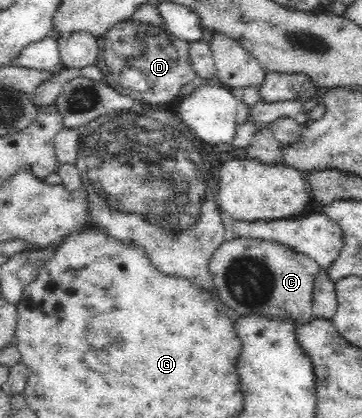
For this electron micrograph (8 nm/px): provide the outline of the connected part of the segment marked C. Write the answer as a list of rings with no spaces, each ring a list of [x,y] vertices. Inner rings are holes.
[[[233,238],[224,241],[210,259],[208,270],[217,288],[219,302],[223,306],[231,307],[240,317],[259,315],[273,317],[276,320],[291,320],[298,325],[306,324],[313,319],[312,295],[314,283],[321,267],[315,260],[297,253],[294,249],[284,247],[275,241],[256,240],[249,238]]]

